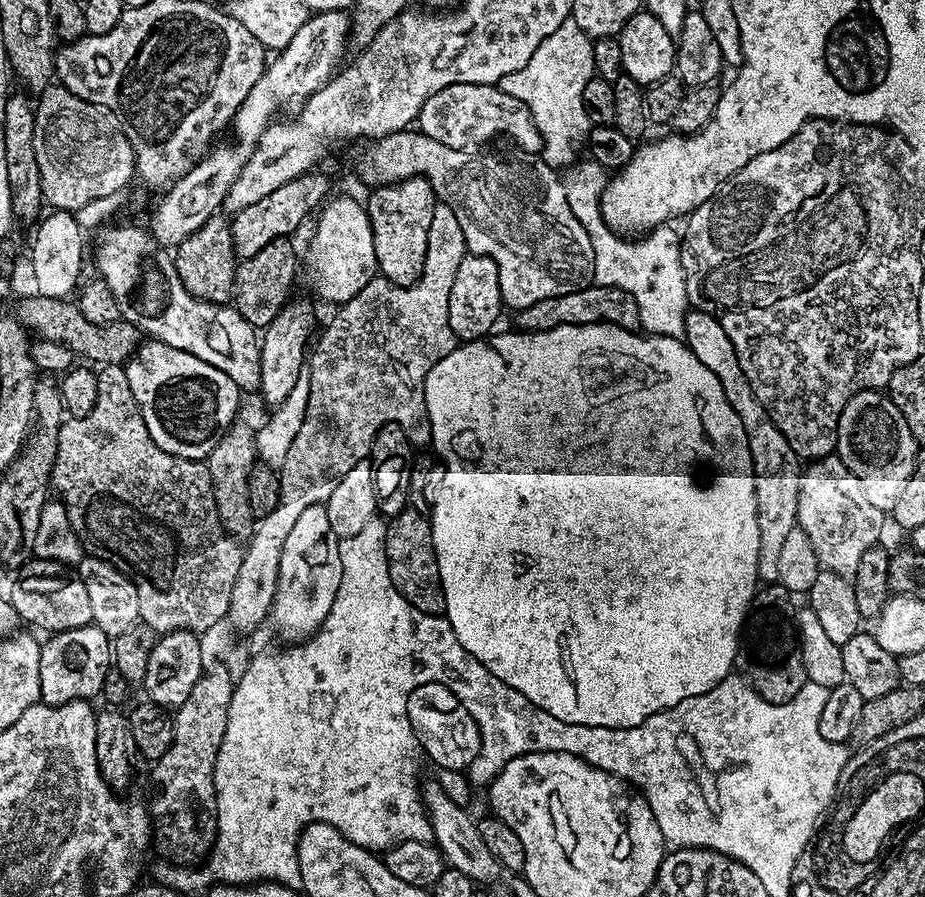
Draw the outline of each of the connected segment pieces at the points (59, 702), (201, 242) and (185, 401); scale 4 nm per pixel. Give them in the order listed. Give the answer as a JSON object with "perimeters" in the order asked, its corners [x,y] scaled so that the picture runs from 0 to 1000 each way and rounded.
{"perimeters":[[[[102,695],[55,706],[43,719],[43,780],[54,787],[67,787],[81,780],[98,781],[99,776],[107,777],[112,769],[115,749],[122,744],[122,728],[122,715]]],[[[238,239],[227,244],[210,256],[199,269],[188,276],[188,289],[192,310],[197,310],[197,319],[210,328],[212,334],[222,334],[228,339],[245,340],[252,333],[255,323],[255,295],[257,287],[253,279],[251,252]]],[[[161,378],[152,382],[133,409],[136,421],[141,421],[141,435],[145,435],[145,444],[158,470],[158,479],[162,479],[162,488],[166,488],[166,493],[171,493],[175,502],[192,511],[224,514],[225,507],[229,505],[231,497],[236,497],[246,476],[256,472],[255,458],[258,457],[262,445],[258,430],[243,415],[227,408],[227,404],[218,404],[218,399],[210,399],[210,395],[179,386],[172,379]]]]}

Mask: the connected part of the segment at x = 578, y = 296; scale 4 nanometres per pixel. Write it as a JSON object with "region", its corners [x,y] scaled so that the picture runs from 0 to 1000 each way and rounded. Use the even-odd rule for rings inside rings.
{"region":[[[641,314],[635,321],[621,323],[621,328],[608,328],[603,332],[586,332],[577,341],[563,343],[557,349],[557,365],[572,370],[585,370],[605,361],[667,361],[669,366],[688,368],[693,365],[692,336],[680,322],[661,315]]]}

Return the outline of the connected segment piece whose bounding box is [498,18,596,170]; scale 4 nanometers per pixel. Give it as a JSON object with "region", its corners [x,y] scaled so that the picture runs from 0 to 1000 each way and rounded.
{"region":[[[615,20],[599,33],[599,38],[595,38],[595,42],[585,47],[582,56],[577,56],[577,65],[573,65],[564,78],[547,82],[538,95],[573,123],[584,147],[587,182],[602,190],[624,182],[627,164],[629,167],[635,162],[636,149],[642,142],[629,114],[629,100],[634,100],[634,91],[638,91],[644,79],[641,48],[642,45],[626,31],[623,23]]]}

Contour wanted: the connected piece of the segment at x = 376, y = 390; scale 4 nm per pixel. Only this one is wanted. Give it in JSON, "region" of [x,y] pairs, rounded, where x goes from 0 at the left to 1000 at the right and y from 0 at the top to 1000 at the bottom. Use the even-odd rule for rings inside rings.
{"region":[[[472,226],[471,233],[469,234],[469,243],[465,246],[465,265],[463,266],[463,278],[461,279],[461,292],[458,293],[458,303],[454,307],[454,312],[444,317],[442,321],[436,321],[426,314],[422,314],[415,308],[408,305],[400,314],[396,314],[396,319],[391,319],[391,323],[387,323],[387,328],[383,328],[383,332],[378,332],[378,337],[369,339],[362,344],[363,353],[356,359],[355,367],[346,375],[346,380],[344,380],[344,375],[331,401],[331,421],[335,426],[335,444],[331,448],[331,462],[326,466],[326,479],[322,479],[322,484],[318,484],[318,493],[314,493],[314,502],[309,502],[309,515],[305,515],[305,520],[301,524],[303,533],[301,564],[296,564],[296,569],[290,575],[280,576],[279,583],[274,588],[272,596],[267,603],[267,606],[269,605],[268,611],[266,606],[266,610],[263,612],[264,621],[262,622],[262,631],[257,631],[257,644],[253,649],[253,658],[249,662],[249,676],[246,677],[245,686],[245,690],[248,692],[251,691],[253,699],[277,700],[284,691],[286,695],[286,692],[291,690],[294,681],[294,672],[296,671],[296,662],[301,653],[305,613],[309,609],[309,600],[312,599],[314,591],[318,591],[318,585],[321,584],[322,577],[325,576],[331,569],[335,569],[341,562],[354,563],[357,551],[361,551],[361,542],[365,542],[365,537],[370,537],[370,533],[374,533],[374,527],[383,520],[387,520],[387,515],[399,512],[402,503],[402,494],[406,487],[406,480],[410,479],[414,473],[432,473],[441,480],[441,489],[445,492],[446,496],[466,496],[467,476],[465,475],[463,458],[461,457],[458,427],[461,426],[461,417],[468,408],[478,399],[482,399],[482,395],[486,395],[495,386],[493,373],[486,368],[486,346],[484,344],[484,338],[486,337],[486,322],[490,321],[491,310],[495,305],[495,297],[503,284],[504,265],[499,261],[499,251],[495,249],[495,243],[491,239],[491,234],[486,234],[486,230]]]}

